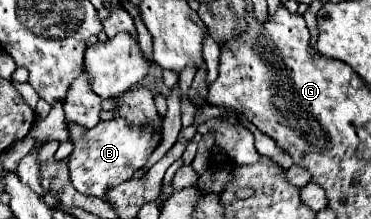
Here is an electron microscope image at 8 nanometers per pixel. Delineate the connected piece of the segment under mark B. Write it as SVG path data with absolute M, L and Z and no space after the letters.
M115 116L113 120L99 122L93 128L81 128L77 124L69 126L71 142L75 146L69 160L69 176L71 184L77 192L87 196L99 196L105 198L105 188L113 188L133 176L135 170L143 168L147 158L151 156L153 148L153 136L145 130L133 130L125 120Z

